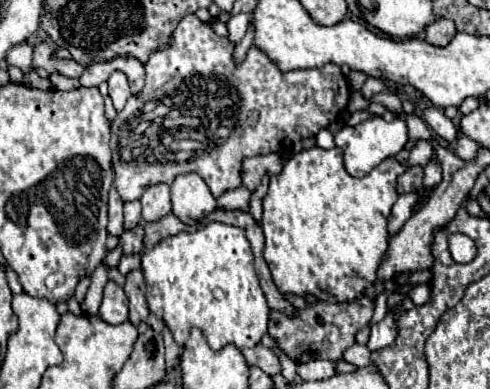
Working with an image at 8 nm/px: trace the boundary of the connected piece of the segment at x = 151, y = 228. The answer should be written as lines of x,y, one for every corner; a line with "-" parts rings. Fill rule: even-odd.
169,213
169,217
163,217
161,221
145,223
145,249
153,249
159,241
181,231
191,231
191,227
181,223
173,213

